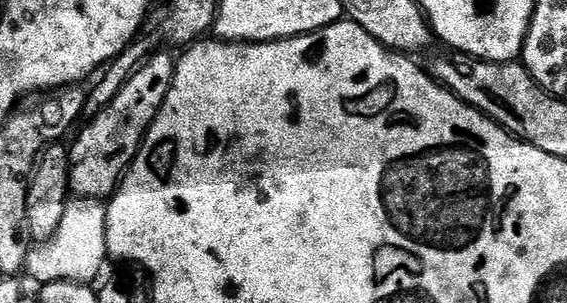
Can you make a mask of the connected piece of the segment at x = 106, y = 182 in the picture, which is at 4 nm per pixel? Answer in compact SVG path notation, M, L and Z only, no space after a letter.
M157 52L146 59L134 76L130 76L122 92L110 100L102 113L90 119L88 127L77 136L76 143L71 143L70 184L76 198L108 200L116 193L120 179L136 159L152 121L166 100L166 92L170 92L177 59L164 53L168 52Z

